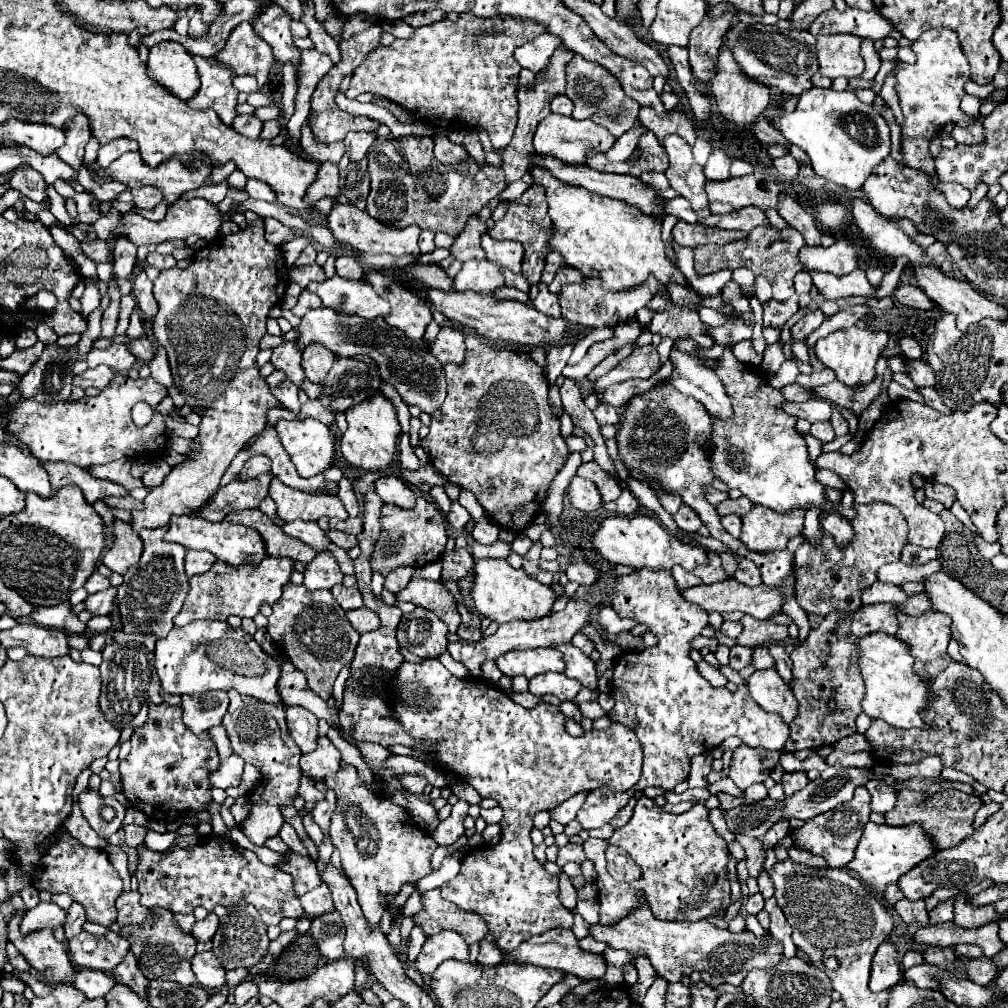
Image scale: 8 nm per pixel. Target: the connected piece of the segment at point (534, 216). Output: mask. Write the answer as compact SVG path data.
M533 184L521 198L509 202L505 216L493 224L493 228L489 230L489 236L493 236L493 238L515 238L517 242L521 242L525 248L523 276L527 276L529 280L539 280L543 266L545 266L545 258L551 252L551 246L549 246L551 232L553 232L553 222L547 214L545 190L537 184Z

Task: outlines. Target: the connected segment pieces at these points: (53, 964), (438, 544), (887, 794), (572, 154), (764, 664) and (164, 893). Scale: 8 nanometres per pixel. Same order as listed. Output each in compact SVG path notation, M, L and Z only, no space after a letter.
M17 912L17 916L13 916L13 920L9 922L9 942L17 946L17 950L25 956L25 960L37 970L37 972L45 972L51 970L49 976L45 976L43 982L47 984L73 984L73 974L75 974L75 966L69 958L67 946L57 942L53 936L51 928L43 928L37 932L31 932L29 936L21 936L19 930L19 920L21 912Z
M419 496L417 504L411 510L403 510L393 504L383 504L381 506L381 534L371 554L371 572L389 576L395 568L403 568L403 566L421 568L429 562L439 560L443 556L445 544L447 544L445 516L439 512L437 504L429 500L427 496Z
M869 780L865 784L869 794L871 794L871 808L875 812L881 812L881 814L887 814L889 810L893 810L895 802L897 802L897 790L891 786L891 784L885 784L885 782L877 782L877 780Z
M549 114L537 126L537 132L533 136L533 144L535 144L535 152L539 152L539 154L551 154L551 156L563 160L565 164L585 164L589 152L593 152L593 150L607 152L615 144L615 138L607 132L607 128L603 128L591 120L577 122L571 116Z
M765 646L761 648L755 648L753 652L753 662L751 662L757 670L767 670L767 668L773 668L773 656L769 654L769 650Z
M215 836L187 850L173 846L165 856L143 846L137 850L139 864L135 876L139 880L141 904L145 908L159 906L175 914L191 914L197 906L203 906L211 912L215 906L229 908L237 904L241 896L245 896L245 900L259 910L267 926L279 924L285 916L303 916L299 898L293 896L293 878L285 876L285 872L281 872L277 866L259 862L255 852L239 848L229 836Z

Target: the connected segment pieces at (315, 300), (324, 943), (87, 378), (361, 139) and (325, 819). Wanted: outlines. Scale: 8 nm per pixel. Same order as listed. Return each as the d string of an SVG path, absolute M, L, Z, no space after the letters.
M303 289L297 304L293 306L293 310L291 310L291 312L297 316L305 316L309 310L313 310L321 306L323 306L323 304L317 295L307 292L307 289Z
M337 912L313 918L309 934L315 938L319 950L325 958L339 960L341 956L345 956L345 952L343 952L345 928L343 928L341 918L337 916Z
M97 366L93 370L85 370L79 376L73 376L73 386L79 386L79 388L89 388L89 386L105 388L113 376L115 376L115 372L111 368Z
M349 132L343 140L347 146L347 156L351 160L359 162L361 158L365 158L365 154L367 154L367 150L375 138L377 138L375 132Z
M327 790L325 798L321 802L315 802L315 808L311 810L313 820L321 826L323 832L329 832L329 820L331 820L333 808L335 808L335 792Z

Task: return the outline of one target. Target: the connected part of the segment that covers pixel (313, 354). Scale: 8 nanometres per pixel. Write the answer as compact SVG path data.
M309 344L303 350L303 370L305 376L315 382L321 384L321 380L327 376L331 364L333 364L335 356L321 344Z

